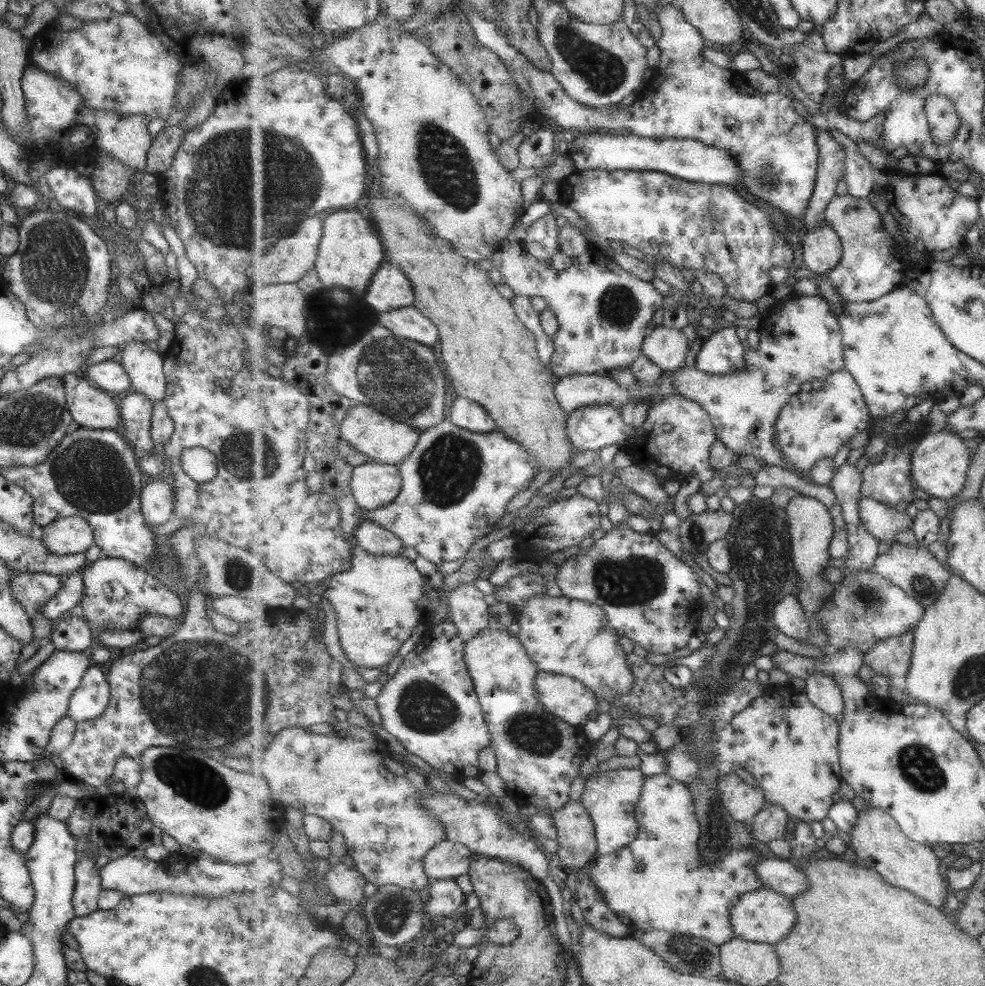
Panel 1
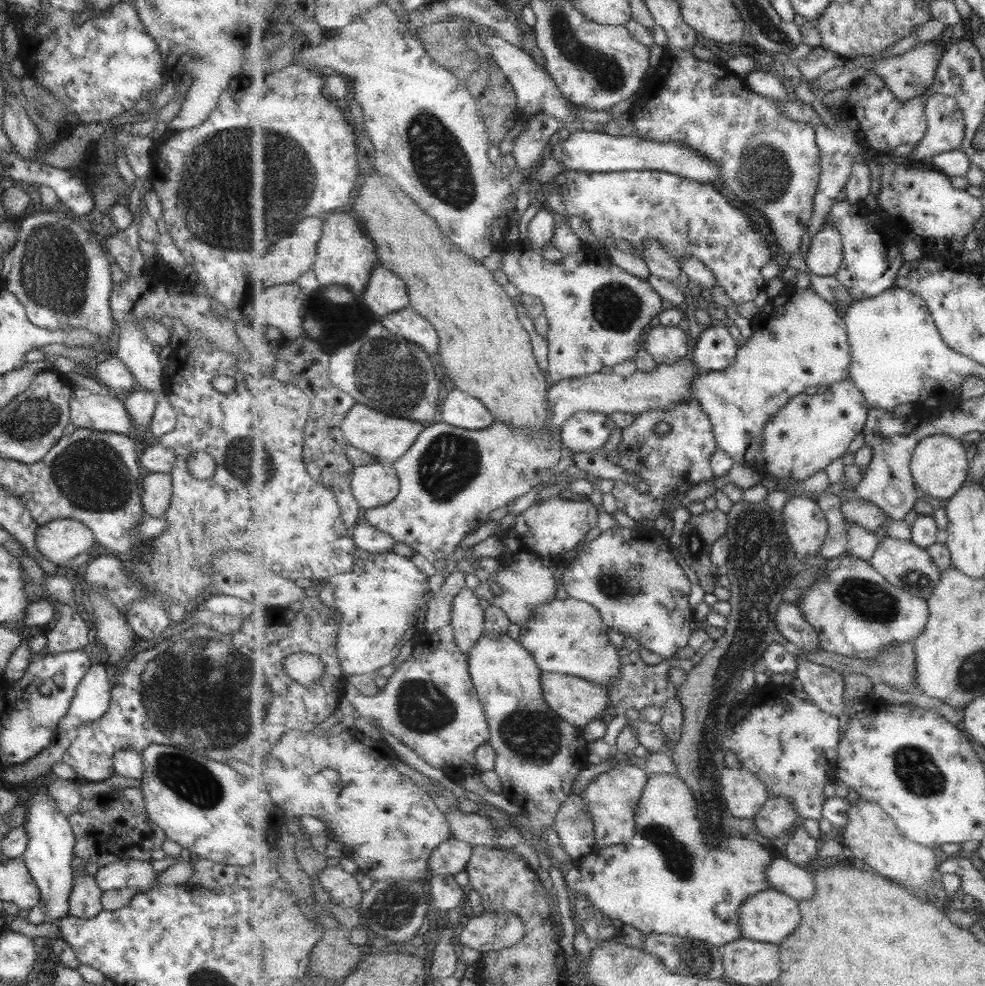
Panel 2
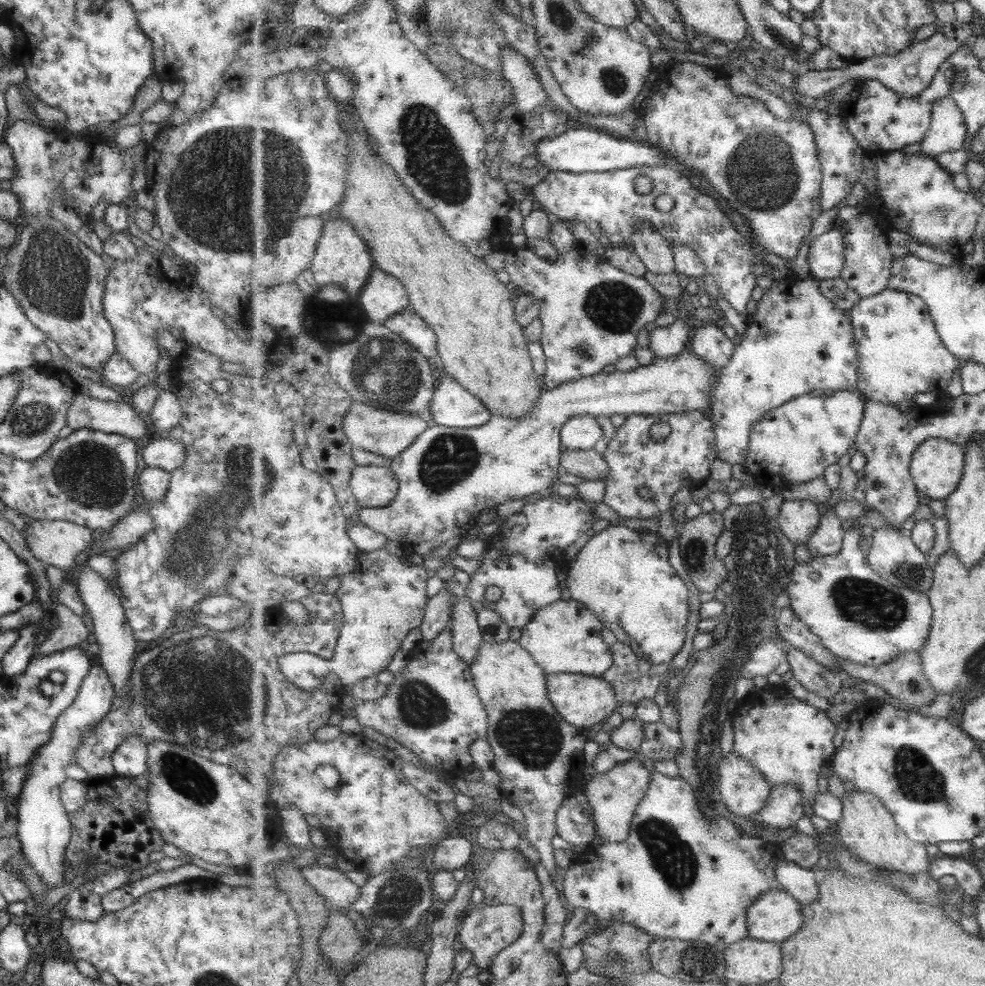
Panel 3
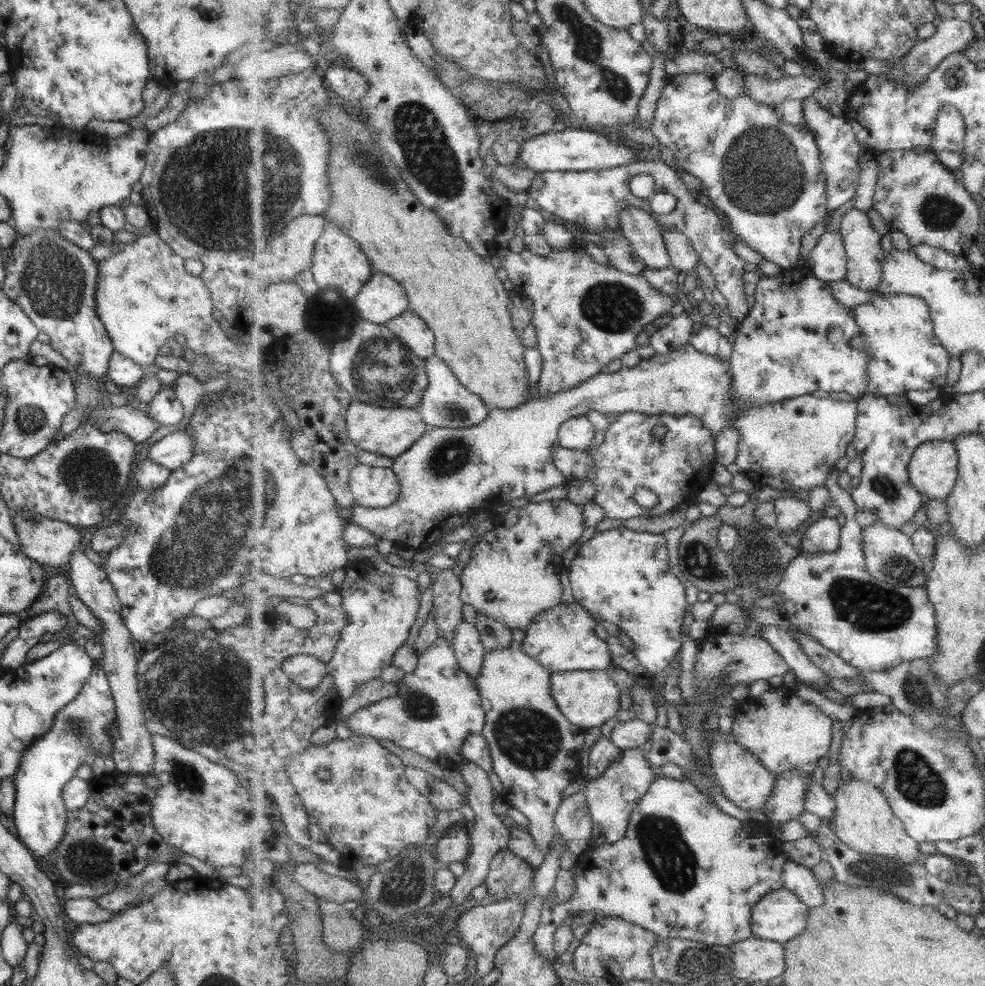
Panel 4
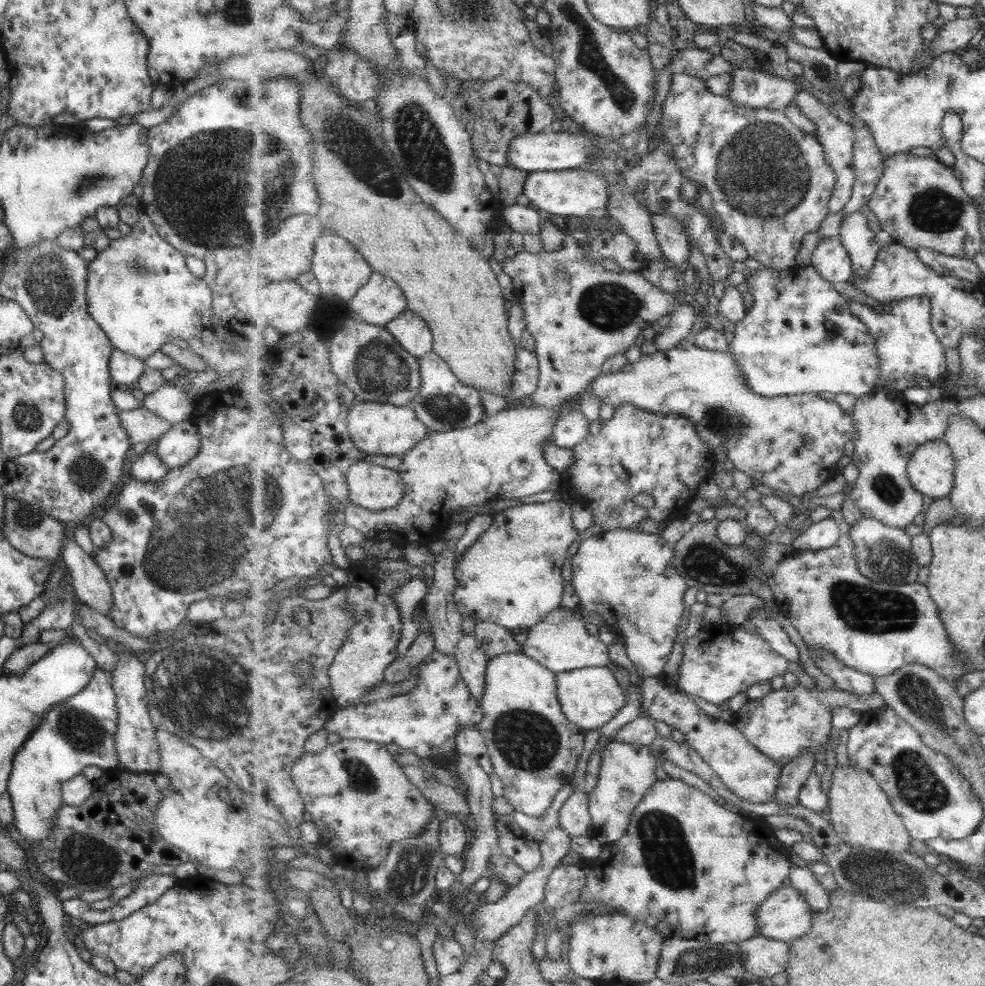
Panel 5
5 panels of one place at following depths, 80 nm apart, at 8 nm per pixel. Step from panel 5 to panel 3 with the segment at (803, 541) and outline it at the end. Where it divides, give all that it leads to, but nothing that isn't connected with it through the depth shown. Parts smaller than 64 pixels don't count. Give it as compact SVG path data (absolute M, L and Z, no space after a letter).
M831 507L822 516L823 529L814 532L807 544L808 550L814 555L829 556L841 552L846 530L843 529L841 517Z

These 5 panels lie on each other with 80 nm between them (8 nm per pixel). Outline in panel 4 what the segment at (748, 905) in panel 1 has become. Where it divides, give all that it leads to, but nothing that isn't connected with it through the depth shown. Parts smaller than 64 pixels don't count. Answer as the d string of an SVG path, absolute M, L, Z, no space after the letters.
M785 887L763 897L753 912L753 937L783 945L804 934L810 918L810 907Z

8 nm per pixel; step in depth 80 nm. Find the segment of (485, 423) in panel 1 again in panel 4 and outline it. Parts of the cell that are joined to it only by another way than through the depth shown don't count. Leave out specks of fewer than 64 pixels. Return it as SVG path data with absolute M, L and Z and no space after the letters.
M431 356L426 360L427 362L427 374L429 376L429 388L427 388L427 394L423 396L421 401L415 408L422 414L423 420L432 427L439 428L469 428L479 423L482 423L490 416L491 408L487 406L486 402L481 399L477 394L468 390L458 379L457 375L451 370L451 367L447 366L445 362L439 356Z

